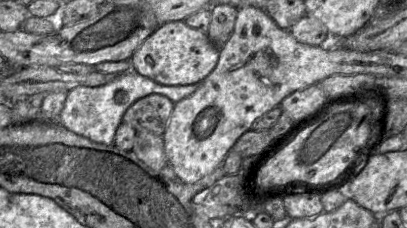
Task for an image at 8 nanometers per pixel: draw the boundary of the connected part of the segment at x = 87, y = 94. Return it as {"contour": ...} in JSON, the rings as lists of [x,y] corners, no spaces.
{"contour":[[[131,61],[102,62],[93,66],[101,73],[123,73],[113,81],[101,86],[76,86],[67,93],[64,107],[58,117],[58,123],[69,131],[85,137],[95,143],[112,145],[116,130],[123,120],[126,110],[138,99],[149,94],[161,94],[168,97],[174,104],[192,95],[199,83],[189,85],[162,85],[136,71],[131,71]]]}

